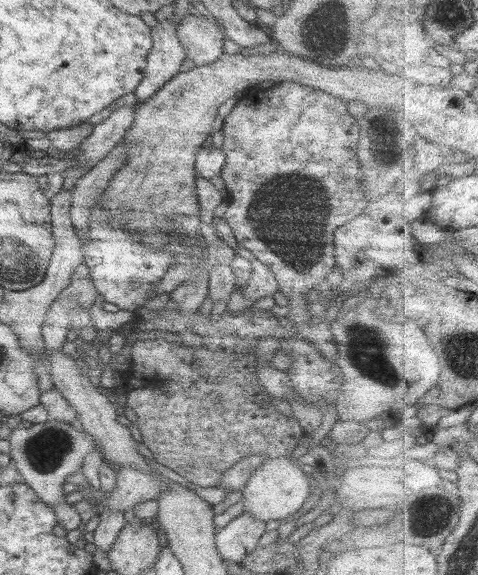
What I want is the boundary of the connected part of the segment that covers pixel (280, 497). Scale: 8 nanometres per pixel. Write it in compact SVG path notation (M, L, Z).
M286 456L267 457L265 462L256 468L241 489L241 506L251 518L265 523L267 520L281 521L299 511L305 499L309 496L309 484L303 472L295 466L295 462L287 460Z

